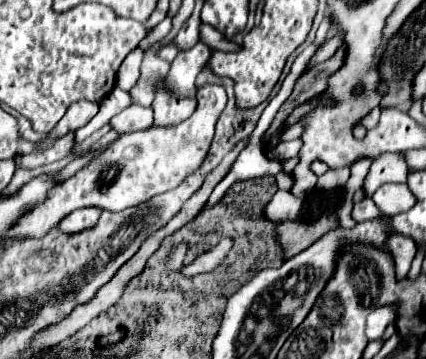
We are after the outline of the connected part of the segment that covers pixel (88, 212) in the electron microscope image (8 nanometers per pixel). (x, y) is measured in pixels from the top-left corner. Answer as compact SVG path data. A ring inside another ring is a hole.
M81 208L81 210L75 210L67 218L63 218L63 222L59 224L59 230L67 232L67 234L77 234L77 232L89 230L89 228L93 228L97 224L99 216L101 216L99 208Z

